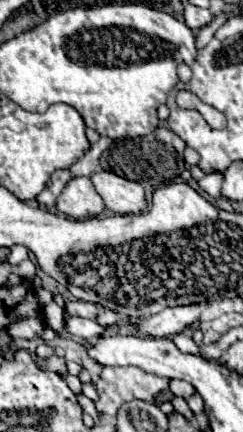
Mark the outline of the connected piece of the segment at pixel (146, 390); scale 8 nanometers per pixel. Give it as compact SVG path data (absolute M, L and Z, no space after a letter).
M134 366L102 368L100 378L96 382L98 400L94 404L100 414L116 416L124 402L130 400L154 402L168 388L170 388L168 378L160 378Z

